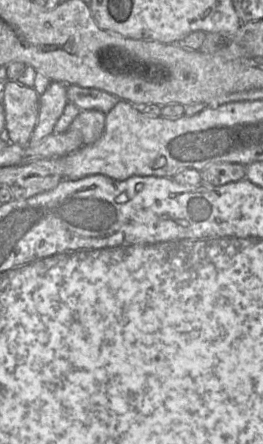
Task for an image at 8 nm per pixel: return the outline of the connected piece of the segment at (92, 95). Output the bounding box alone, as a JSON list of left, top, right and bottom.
[67,85,121,114]

